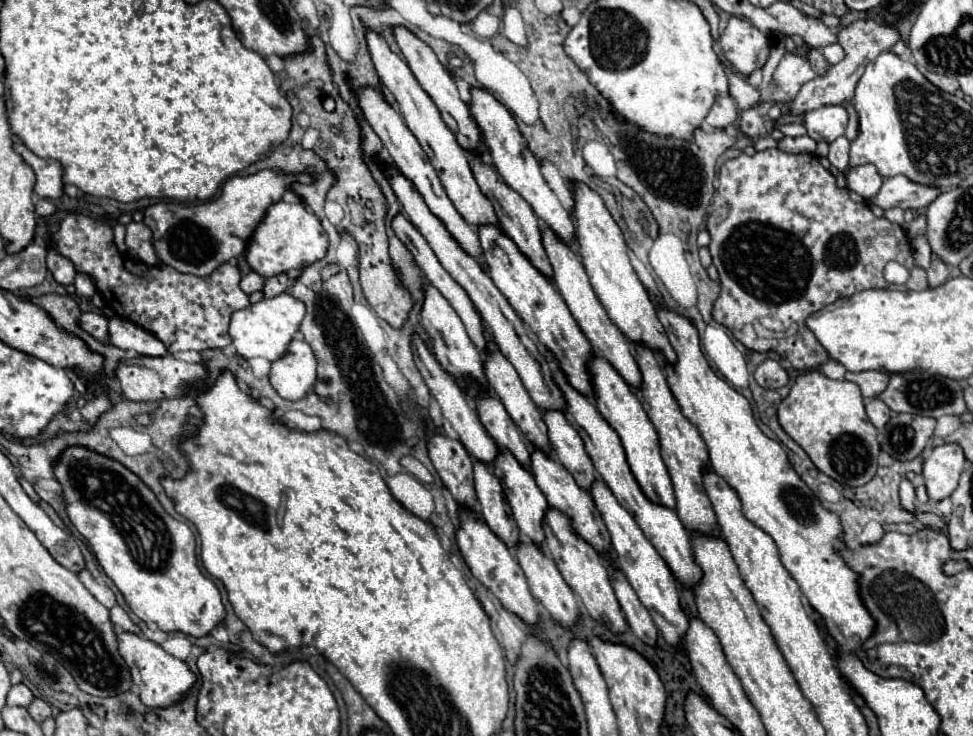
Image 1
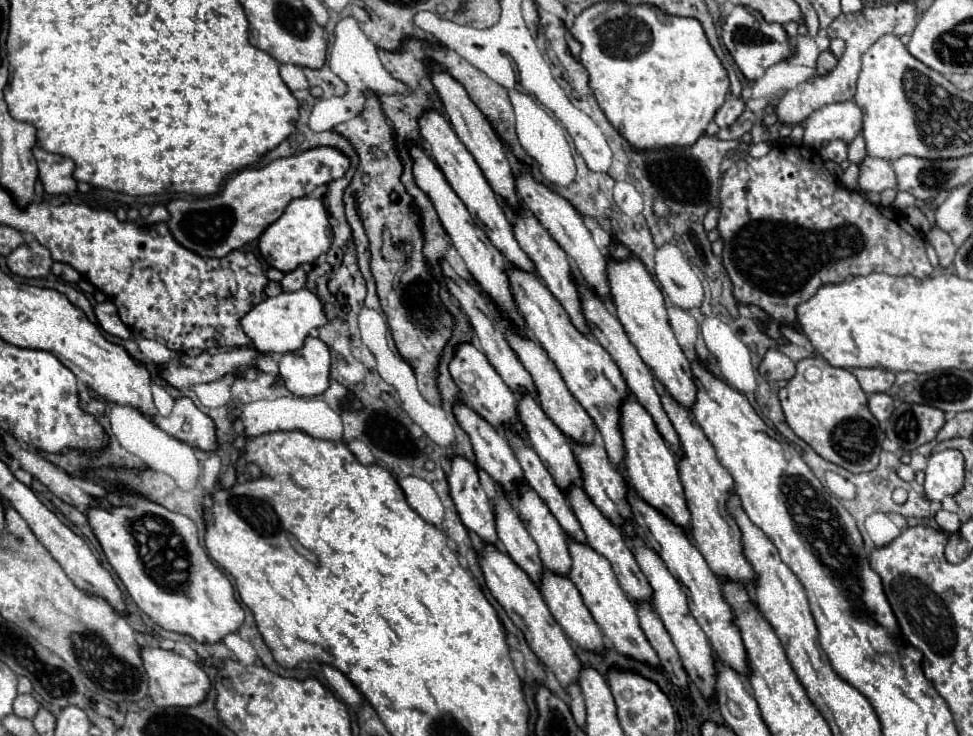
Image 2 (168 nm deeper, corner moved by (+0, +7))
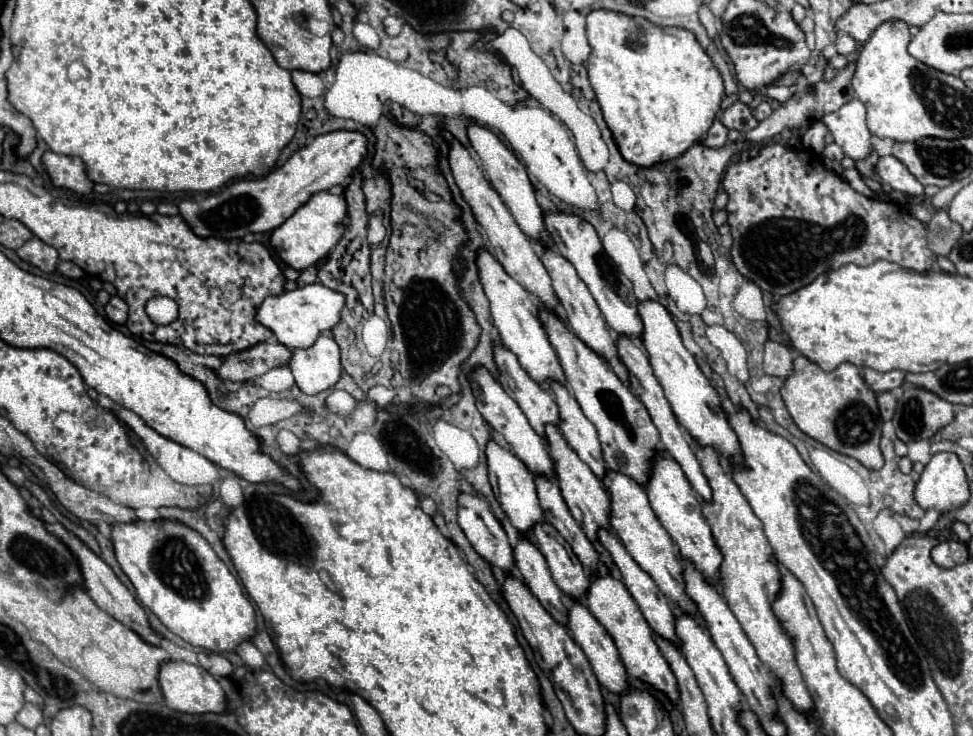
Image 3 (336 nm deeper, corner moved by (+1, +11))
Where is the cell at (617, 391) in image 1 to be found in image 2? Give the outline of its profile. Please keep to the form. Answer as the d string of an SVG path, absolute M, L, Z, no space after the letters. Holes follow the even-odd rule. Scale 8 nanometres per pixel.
M627 394L627 400L623 400L623 404L621 404L619 430L621 430L623 446L625 446L623 462L625 462L625 468L627 468L627 474L629 474L629 482L633 484L637 494L647 504L651 504L653 508L663 512L671 522L687 528L691 516L689 516L683 486L681 486L679 474L677 474L675 454L669 450L667 442L659 434L651 414L635 400L633 394Z

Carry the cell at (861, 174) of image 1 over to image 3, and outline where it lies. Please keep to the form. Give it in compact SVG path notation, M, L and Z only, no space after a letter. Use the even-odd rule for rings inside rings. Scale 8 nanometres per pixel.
M882 156L876 164L878 168L878 176L888 182L894 190L898 192L906 192L912 196L922 196L924 194L924 186L908 172L908 168L894 156Z

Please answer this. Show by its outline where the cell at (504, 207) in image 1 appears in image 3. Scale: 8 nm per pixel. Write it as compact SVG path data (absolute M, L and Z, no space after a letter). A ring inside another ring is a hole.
M550 248L544 250L542 264L544 264L544 268L548 270L548 274L552 278L552 286L554 286L556 296L560 298L560 306L562 306L562 312L564 312L564 318L568 322L570 332L576 338L580 338L590 350L594 350L598 356L602 356L610 364L610 368L616 372L616 376L624 382L624 386L630 386L630 374L628 374L624 362L618 356L618 338L612 330L606 328L606 322L600 314L600 308L598 308L596 300L590 296L590 290L586 288L586 284L582 284L582 280L578 280L578 274L574 272L574 266Z

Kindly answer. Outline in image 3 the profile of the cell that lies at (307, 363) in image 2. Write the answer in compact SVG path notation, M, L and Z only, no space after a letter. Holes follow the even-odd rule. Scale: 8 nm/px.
M318 336L314 346L294 350L290 370L296 378L298 388L304 394L318 394L332 388L344 374L340 366L340 348L334 338Z

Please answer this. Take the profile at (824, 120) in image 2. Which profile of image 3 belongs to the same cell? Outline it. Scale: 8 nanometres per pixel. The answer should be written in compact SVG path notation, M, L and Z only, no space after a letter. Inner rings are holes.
M860 100L844 104L838 112L826 114L822 122L828 126L834 142L852 160L866 160L872 152L872 132L866 126L866 108Z

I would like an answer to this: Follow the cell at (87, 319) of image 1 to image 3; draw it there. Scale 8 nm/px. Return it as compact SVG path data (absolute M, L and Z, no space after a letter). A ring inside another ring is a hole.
M112 296L112 300L104 306L104 312L114 324L124 324L128 318L128 304L122 298Z

